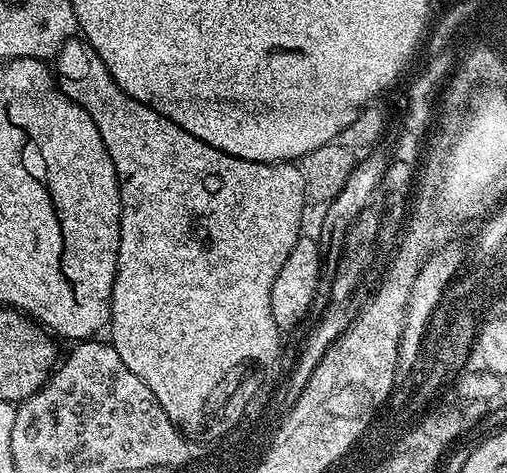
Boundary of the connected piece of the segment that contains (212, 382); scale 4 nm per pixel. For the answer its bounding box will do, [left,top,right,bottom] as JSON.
[55,36,305,444]

